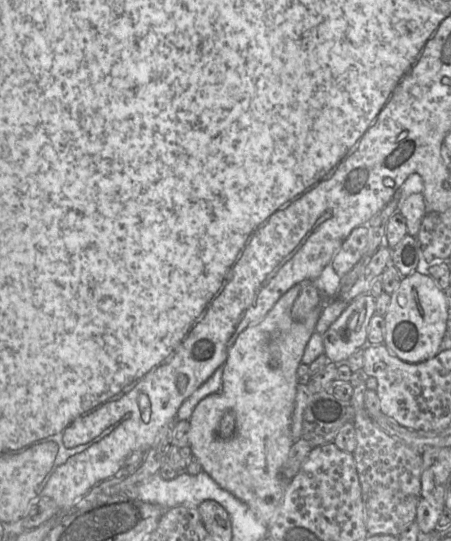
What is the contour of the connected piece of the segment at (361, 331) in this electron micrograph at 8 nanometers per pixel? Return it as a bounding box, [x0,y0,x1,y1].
[322,294,375,364]

